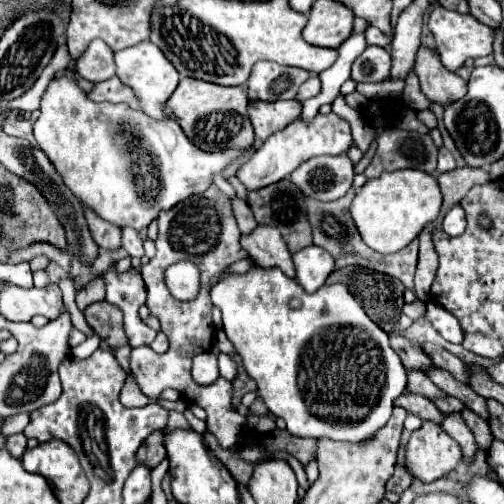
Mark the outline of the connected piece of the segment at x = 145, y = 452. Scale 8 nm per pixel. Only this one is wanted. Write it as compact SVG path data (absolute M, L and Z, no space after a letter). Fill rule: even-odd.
M154 431L152 435L148 435L148 439L144 439L136 453L138 463L146 463L148 467L156 467L164 457L166 457L164 431Z

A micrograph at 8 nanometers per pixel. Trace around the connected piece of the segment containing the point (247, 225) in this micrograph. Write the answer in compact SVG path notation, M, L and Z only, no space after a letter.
M240 197L230 199L230 203L232 203L234 215L236 215L236 221L238 221L240 233L242 233L242 235L250 233L250 231L258 225L258 223L256 223L256 219L254 219L254 215L252 215L252 209L250 209L250 207L248 207L248 203L246 203L246 201L242 201Z

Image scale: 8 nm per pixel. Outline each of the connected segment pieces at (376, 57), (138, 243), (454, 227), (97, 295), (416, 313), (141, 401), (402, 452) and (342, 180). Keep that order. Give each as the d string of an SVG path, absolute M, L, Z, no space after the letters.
M366 47L366 51L352 65L354 81L388 81L390 79L390 51L384 47Z
M130 227L122 229L122 247L128 251L130 257L142 257L144 249L142 249L142 239L138 231L132 231Z
M460 205L452 207L448 211L448 215L444 217L444 223L442 223L442 229L450 235L450 237L456 237L456 235L462 235L466 231L466 215L464 215L464 209Z
M94 277L86 285L86 289L76 293L76 305L78 305L80 311L84 311L88 305L92 305L96 301L102 301L102 299L104 299L104 283L102 283L100 277Z
M422 301L406 303L406 305L404 305L404 309L402 309L402 313L404 313L404 315L408 315L410 319L418 319L420 315L424 315L424 311L426 311L426 305L424 305Z
M128 375L128 379L126 379L126 387L120 393L120 401L126 407L144 407L144 405L150 403L150 399L138 389L138 385L136 385L136 381L134 381L132 375Z
M402 443L400 449L398 449L398 461L396 461L394 475L388 479L386 489L400 495L410 483L412 483L412 473L406 469L406 445Z
M322 155L304 161L292 171L290 181L296 183L304 195L318 201L334 201L346 195L352 185L352 161L344 155Z

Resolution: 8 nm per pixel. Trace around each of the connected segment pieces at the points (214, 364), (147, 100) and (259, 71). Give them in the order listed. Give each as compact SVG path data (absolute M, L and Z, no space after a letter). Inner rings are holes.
M212 351L200 353L194 357L194 365L192 365L192 377L196 383L200 385L210 385L218 379L218 361L216 355Z
M144 41L144 43L138 43L136 47L116 51L114 57L116 57L116 75L122 79L122 83L134 89L136 97L140 99L142 111L158 121L168 119L168 115L164 115L164 103L172 97L172 91L176 91L176 85L180 83L180 75L172 67L172 63L168 63L160 47L156 47L150 41Z
M260 61L252 67L252 75L248 79L248 99L250 101L294 99L300 85L308 77L310 73L304 69Z

